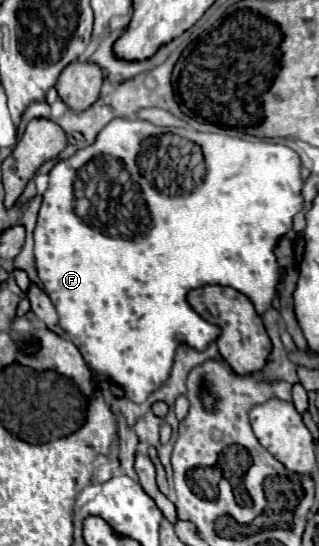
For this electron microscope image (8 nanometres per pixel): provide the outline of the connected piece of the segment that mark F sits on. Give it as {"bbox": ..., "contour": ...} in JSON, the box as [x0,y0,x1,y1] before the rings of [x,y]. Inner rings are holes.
{"bbox":[35,117,303,403],"contour":[[[123,117],[123,119],[113,119],[111,125],[107,125],[111,131],[103,131],[103,135],[97,137],[97,141],[85,149],[79,149],[73,157],[59,161],[51,173],[49,173],[49,187],[43,193],[43,203],[39,209],[39,219],[37,219],[37,227],[35,227],[35,265],[37,265],[37,273],[39,279],[45,287],[45,293],[51,297],[57,313],[59,313],[59,325],[67,331],[67,337],[79,347],[83,359],[87,361],[87,365],[91,367],[91,371],[95,371],[101,379],[111,379],[115,383],[119,383],[127,397],[135,403],[143,403],[157,387],[161,387],[165,383],[165,379],[169,377],[171,365],[173,365],[173,355],[177,349],[177,343],[187,343],[193,349],[201,351],[205,349],[211,341],[215,341],[219,337],[219,327],[205,321],[199,313],[193,311],[193,307],[187,303],[187,293],[191,289],[203,287],[203,285],[229,285],[235,287],[237,291],[243,291],[251,303],[255,305],[257,313],[265,313],[271,307],[275,289],[277,289],[277,257],[273,253],[277,241],[293,227],[293,215],[297,211],[301,211],[303,199],[301,199],[301,187],[303,187],[303,179],[301,179],[301,161],[299,155],[279,143],[267,143],[267,141],[259,141],[259,143],[249,143],[243,141],[239,137],[229,137],[229,135],[217,135],[217,133],[199,133],[193,129],[161,129],[151,125],[149,121],[141,121],[135,117]],[[157,135],[157,187],[151,185],[141,173],[139,173],[139,165],[137,165],[137,157],[141,151],[141,141],[145,141],[147,137]],[[95,155],[111,155],[121,159],[125,163],[125,169],[129,171],[133,181],[127,181],[123,185],[119,185],[119,189],[105,189],[107,183],[105,181],[89,181],[87,171],[85,171],[85,163],[89,161],[89,157]],[[135,213],[143,215],[143,235],[139,233],[131,233],[127,237],[123,237],[119,229],[119,223],[127,223],[127,217],[135,219]]]}

